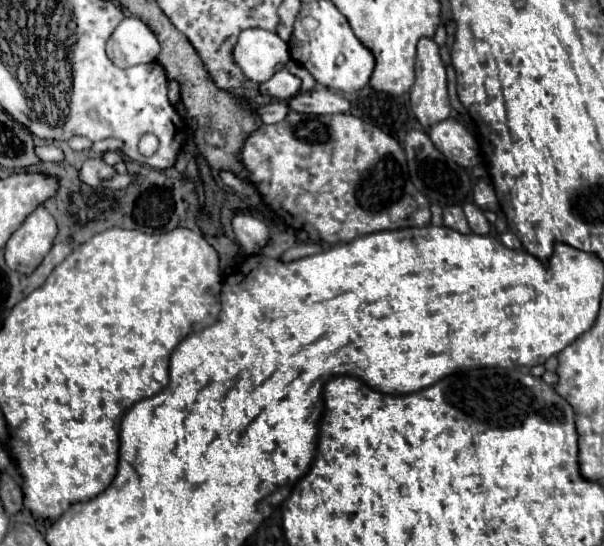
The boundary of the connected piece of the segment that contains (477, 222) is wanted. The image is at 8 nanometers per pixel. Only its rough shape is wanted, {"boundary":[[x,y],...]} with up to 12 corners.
{"boundary":[[464,204],[470,228],[478,234],[488,234],[484,212],[476,204]]}

